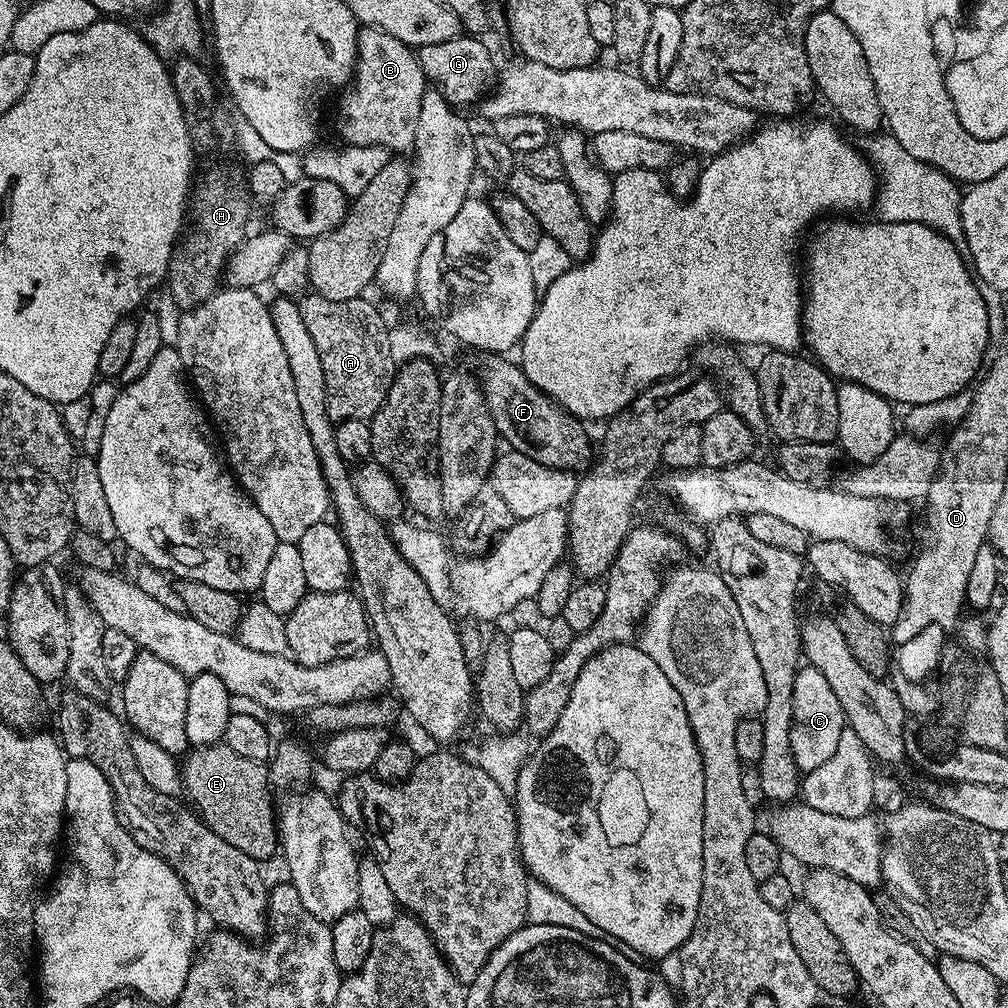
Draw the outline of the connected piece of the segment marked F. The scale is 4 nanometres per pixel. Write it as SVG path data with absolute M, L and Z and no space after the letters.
M488 358L478 371L478 383L484 389L484 397L492 417L496 423L496 431L501 437L509 440L515 451L528 455L542 466L579 470L584 463L587 465L594 456L594 440L588 437L588 432L583 423L571 416L565 408L560 407L556 401L550 399L530 378L526 378L523 367L519 363L511 364L508 358Z

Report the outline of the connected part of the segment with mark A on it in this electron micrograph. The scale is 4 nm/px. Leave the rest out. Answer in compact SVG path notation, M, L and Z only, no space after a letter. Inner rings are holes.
M308 294L303 297L302 311L306 326L310 330L310 338L314 338L314 346L318 346L318 354L322 358L322 370L326 378L326 406L330 418L334 422L371 421L373 414L384 405L386 394L398 371L396 359L390 354L389 325L384 325L379 310L368 298L334 302L325 296Z

